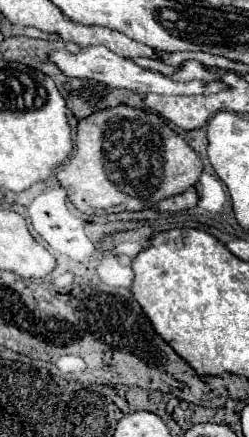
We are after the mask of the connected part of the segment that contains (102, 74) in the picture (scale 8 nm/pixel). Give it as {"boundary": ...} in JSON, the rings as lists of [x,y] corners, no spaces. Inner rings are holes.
{"boundary":[[[92,45],[92,47],[84,47],[80,53],[70,55],[66,49],[62,51],[54,51],[50,53],[50,59],[62,69],[64,75],[68,77],[80,77],[80,79],[94,79],[94,81],[102,81],[110,87],[118,87],[118,89],[128,89],[140,95],[148,95],[148,93],[158,93],[158,95],[200,95],[200,93],[220,93],[222,89],[228,89],[228,85],[220,79],[214,81],[174,81],[172,77],[166,77],[154,69],[144,69],[140,65],[136,65],[132,59],[120,57],[116,53],[112,53],[106,47],[100,45]]]}

